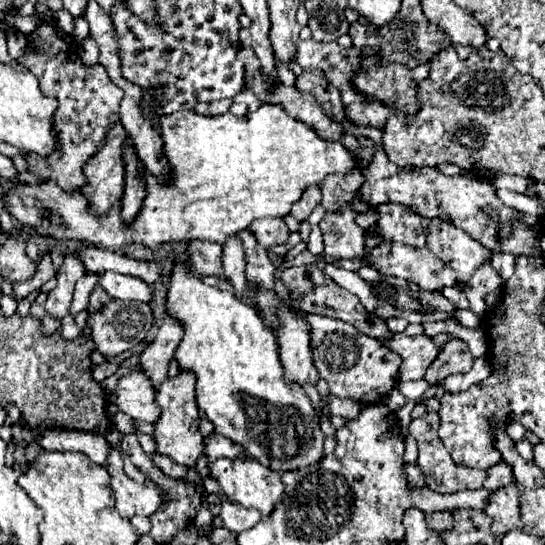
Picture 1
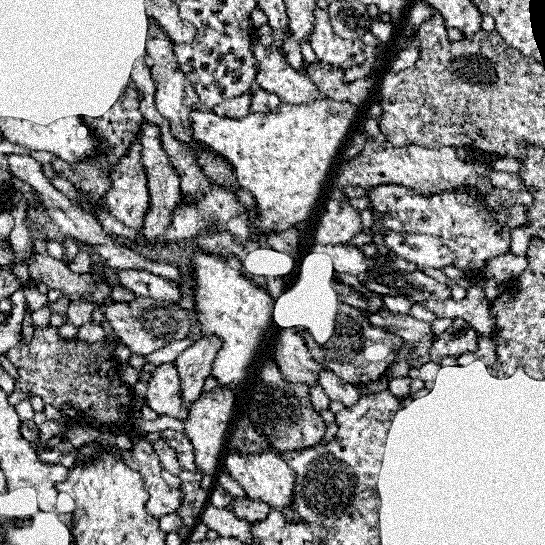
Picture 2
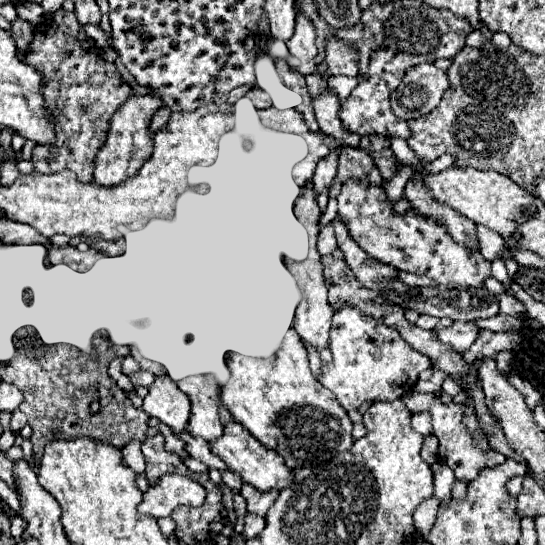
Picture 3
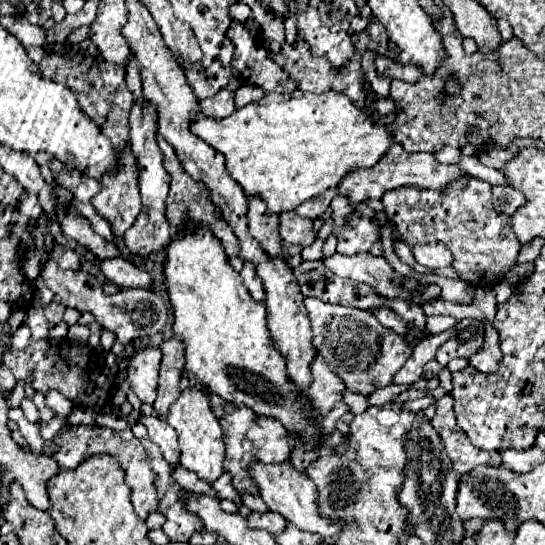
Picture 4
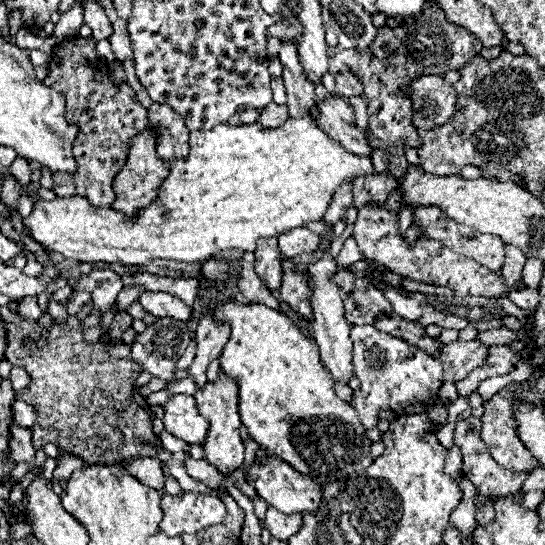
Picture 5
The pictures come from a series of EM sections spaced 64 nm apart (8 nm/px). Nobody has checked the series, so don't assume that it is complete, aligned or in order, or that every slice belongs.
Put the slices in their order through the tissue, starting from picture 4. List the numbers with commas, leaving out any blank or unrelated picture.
4, 2, 1, 5, 3

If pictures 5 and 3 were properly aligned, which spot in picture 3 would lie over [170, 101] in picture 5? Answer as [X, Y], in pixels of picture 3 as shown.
[155, 80]

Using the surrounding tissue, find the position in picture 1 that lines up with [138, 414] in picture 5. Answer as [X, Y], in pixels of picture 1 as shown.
[98, 396]

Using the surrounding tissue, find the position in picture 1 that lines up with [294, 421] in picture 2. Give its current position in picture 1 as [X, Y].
[293, 438]

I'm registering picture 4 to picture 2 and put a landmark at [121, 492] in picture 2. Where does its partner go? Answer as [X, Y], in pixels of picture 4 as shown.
[107, 486]

